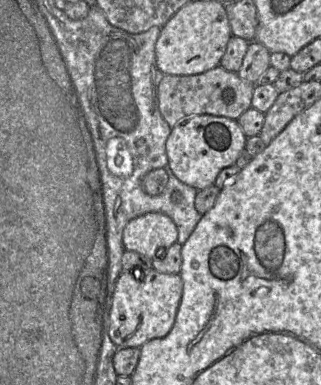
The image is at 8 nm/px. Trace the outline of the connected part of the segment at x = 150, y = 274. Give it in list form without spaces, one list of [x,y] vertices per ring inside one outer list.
[[[136,266],[131,271],[122,271],[113,293],[110,312],[109,335],[118,348],[141,348],[146,342],[165,337],[173,327],[183,293],[183,282],[179,274],[166,274],[153,268]]]

